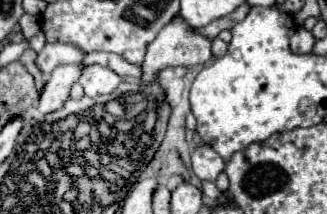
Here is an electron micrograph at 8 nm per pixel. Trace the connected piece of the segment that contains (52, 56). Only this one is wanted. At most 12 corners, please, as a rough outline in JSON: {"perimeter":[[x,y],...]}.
{"perimeter":[[46,44],[36,56],[42,74],[84,58],[70,44]]}

